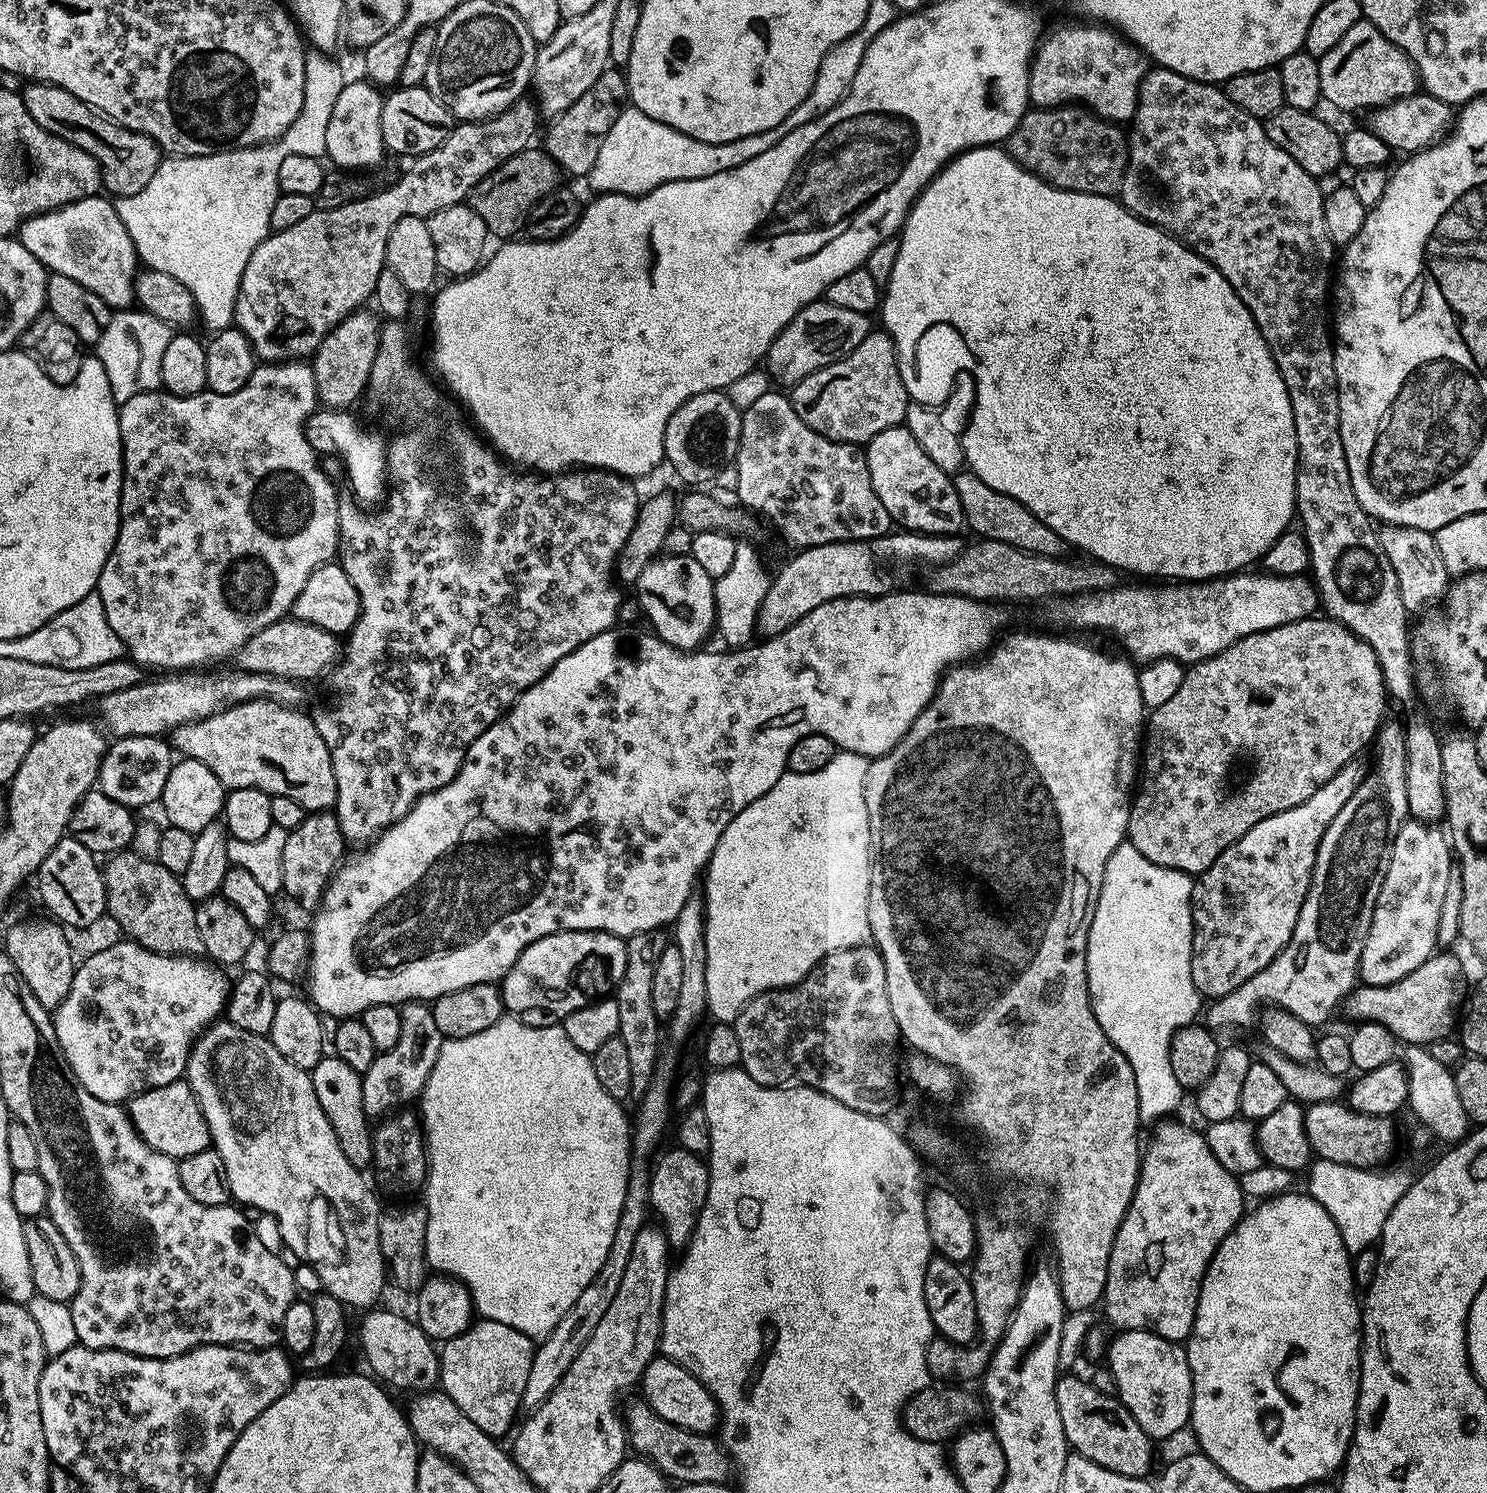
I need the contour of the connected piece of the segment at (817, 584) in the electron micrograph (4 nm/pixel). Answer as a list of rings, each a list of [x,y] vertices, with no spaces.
[[[893,530],[887,536],[879,536],[873,540],[843,540],[837,544],[823,544],[813,548],[805,548],[795,553],[793,560],[788,560],[780,568],[780,573],[771,577],[766,594],[760,599],[760,609],[756,619],[756,631],[761,637],[777,636],[786,631],[794,622],[806,618],[810,610],[818,610],[831,600],[846,598],[847,596],[885,596],[893,591],[915,568],[929,564],[929,569],[941,568],[951,560],[960,557],[964,551],[965,541],[955,536],[929,536],[926,532],[909,532],[907,530]]]

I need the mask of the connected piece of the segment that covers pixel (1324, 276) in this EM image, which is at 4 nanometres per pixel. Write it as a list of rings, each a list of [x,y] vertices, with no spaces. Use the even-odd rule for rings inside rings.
[[[1159,66],[1153,67],[1144,75],[1144,81],[1140,83],[1140,98],[1136,107],[1136,115],[1130,121],[1130,135],[1128,139],[1128,164],[1121,179],[1118,199],[1129,212],[1132,212],[1140,220],[1161,228],[1170,236],[1175,236],[1181,244],[1197,252],[1206,262],[1210,262],[1234,286],[1238,298],[1248,308],[1255,322],[1257,330],[1262,334],[1270,354],[1282,378],[1286,382],[1286,394],[1290,394],[1290,406],[1294,410],[1294,434],[1298,438],[1298,466],[1296,467],[1296,516],[1299,527],[1302,529],[1303,538],[1308,544],[1310,565],[1310,576],[1316,585],[1319,603],[1325,608],[1331,619],[1338,621],[1342,626],[1350,629],[1355,636],[1378,658],[1378,666],[1384,679],[1384,689],[1388,691],[1391,703],[1401,704],[1408,708],[1416,700],[1417,679],[1414,677],[1414,665],[1412,663],[1412,642],[1410,639],[1410,614],[1402,602],[1402,594],[1398,590],[1398,574],[1394,574],[1394,566],[1390,566],[1390,558],[1380,545],[1380,538],[1377,529],[1374,527],[1372,517],[1367,516],[1358,506],[1358,498],[1354,498],[1354,486],[1350,482],[1350,466],[1346,466],[1346,450],[1342,446],[1342,434],[1340,433],[1340,395],[1338,394],[1338,382],[1336,381],[1336,354],[1334,351],[1334,340],[1330,335],[1330,304],[1328,308],[1328,283],[1334,280],[1334,256],[1332,251],[1334,245],[1330,234],[1326,230],[1326,218],[1324,217],[1325,194],[1319,189],[1317,177],[1311,176],[1286,150],[1274,146],[1266,134],[1263,123],[1255,120],[1246,110],[1234,106],[1230,98],[1226,98],[1223,87],[1206,84],[1203,80],[1191,80],[1182,74],[1172,72],[1168,68]]]

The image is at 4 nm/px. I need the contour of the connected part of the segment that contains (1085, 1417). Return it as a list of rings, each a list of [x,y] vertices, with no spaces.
[[[1072,1374],[1061,1375],[1056,1381],[1056,1401],[1069,1449],[1106,1470],[1114,1470],[1114,1474],[1147,1477],[1152,1468],[1152,1437],[1134,1422],[1130,1410],[1126,1410],[1119,1398],[1098,1394],[1085,1377],[1083,1380],[1080,1376],[1068,1375]]]

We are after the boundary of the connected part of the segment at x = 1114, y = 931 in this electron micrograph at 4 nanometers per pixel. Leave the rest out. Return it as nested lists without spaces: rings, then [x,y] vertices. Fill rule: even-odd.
[[[1125,842],[1118,846],[1118,850],[1114,850],[1114,854],[1110,854],[1110,862],[1106,862],[1104,867],[1104,881],[1102,882],[1102,890],[1100,897],[1096,903],[1094,910],[1094,918],[1090,926],[1090,934],[1088,935],[1088,949],[1086,950],[1086,974],[1088,975],[1088,997],[1092,1003],[1094,1010],[1094,1018],[1098,1018],[1098,1026],[1102,1026],[1102,1030],[1106,1034],[1106,1038],[1110,1038],[1110,1042],[1114,1042],[1116,1049],[1126,1058],[1126,1062],[1130,1064],[1134,1072],[1134,1086],[1138,1086],[1138,1106],[1140,1107],[1141,1121],[1160,1122],[1165,1118],[1173,1115],[1172,1111],[1180,1104],[1180,1095],[1182,1089],[1178,1078],[1174,1078],[1174,1069],[1170,1067],[1170,1046],[1174,1034],[1179,1028],[1184,1028],[1187,1024],[1193,1023],[1197,1019],[1196,1016],[1201,1015],[1202,997],[1200,991],[1194,986],[1194,978],[1190,970],[1190,962],[1192,961],[1192,885],[1193,877],[1187,872],[1179,872],[1173,868],[1166,866],[1158,866],[1154,862],[1150,862],[1150,858],[1142,858],[1142,854],[1138,854],[1138,850],[1130,842]]]

